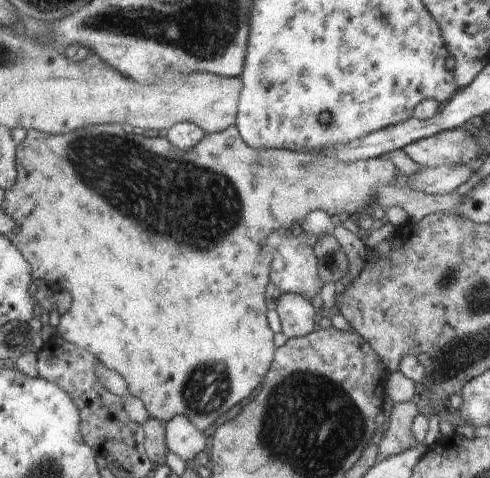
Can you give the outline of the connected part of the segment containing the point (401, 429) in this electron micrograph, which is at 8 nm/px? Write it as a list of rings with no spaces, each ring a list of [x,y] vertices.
[[[414,400],[393,404],[388,422],[384,427],[384,436],[378,444],[379,459],[404,452],[408,446],[419,443],[410,431],[412,420],[418,414],[418,408]]]

